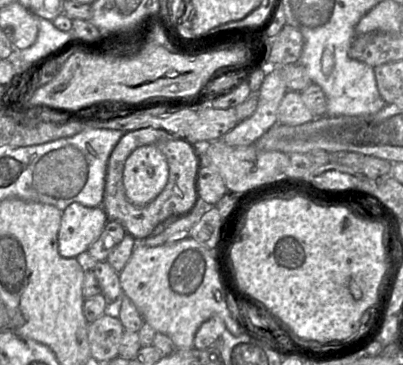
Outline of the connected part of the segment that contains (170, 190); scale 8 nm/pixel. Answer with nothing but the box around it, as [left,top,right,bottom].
[102,139,196,241]

